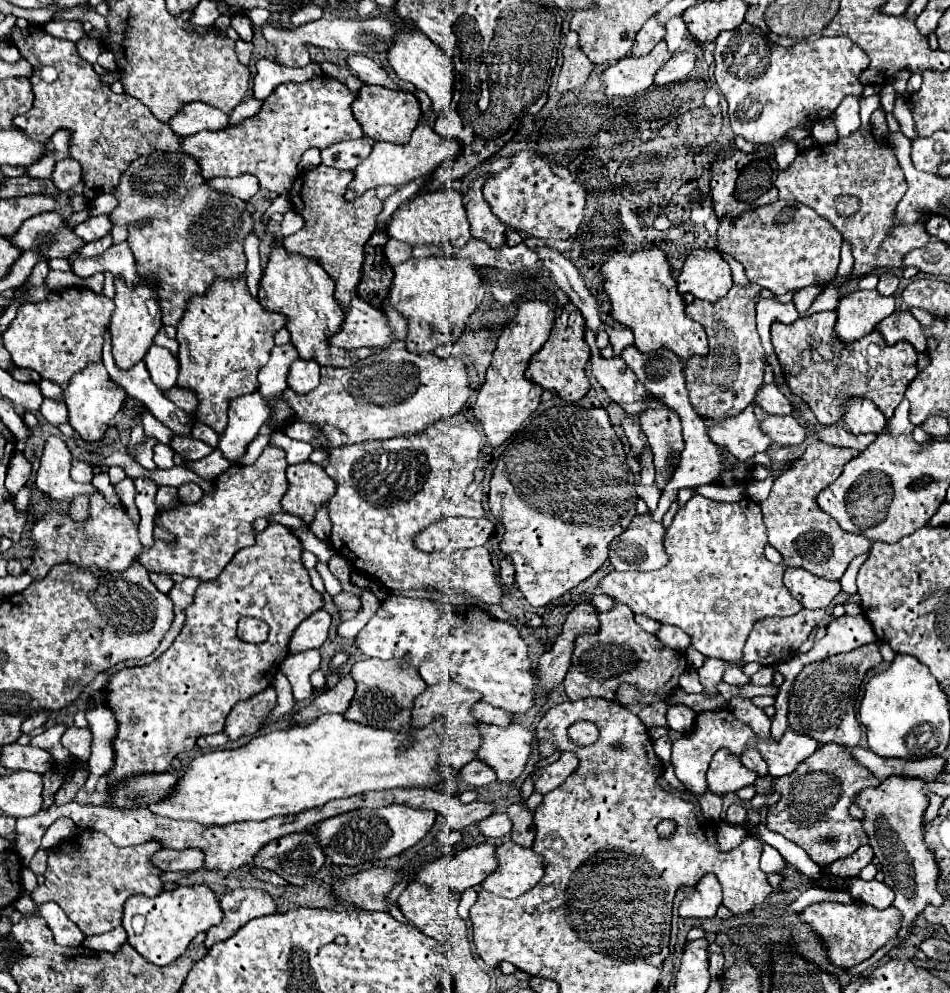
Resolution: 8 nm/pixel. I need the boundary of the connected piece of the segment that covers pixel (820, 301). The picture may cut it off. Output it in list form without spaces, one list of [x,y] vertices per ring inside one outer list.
[[[827,288],[827,292],[819,294],[819,298],[813,302],[813,306],[809,308],[809,312],[805,314],[815,314],[815,312],[823,312],[823,310],[835,310],[839,306],[839,300],[843,298],[843,292],[839,288]]]

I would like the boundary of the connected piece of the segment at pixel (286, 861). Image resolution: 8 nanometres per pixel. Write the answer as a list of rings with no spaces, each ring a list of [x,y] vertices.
[[[299,832],[265,844],[247,868],[265,868],[279,874],[289,884],[303,884],[323,866],[323,862],[325,856],[315,838],[309,832]]]

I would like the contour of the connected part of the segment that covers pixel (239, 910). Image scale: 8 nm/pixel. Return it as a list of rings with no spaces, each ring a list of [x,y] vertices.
[[[241,888],[241,890],[229,892],[229,894],[221,896],[219,904],[223,910],[223,920],[221,920],[221,924],[207,930],[207,938],[203,942],[207,950],[213,944],[231,938],[249,920],[275,912],[273,898],[267,892],[253,890],[253,888],[245,888],[245,890]]]

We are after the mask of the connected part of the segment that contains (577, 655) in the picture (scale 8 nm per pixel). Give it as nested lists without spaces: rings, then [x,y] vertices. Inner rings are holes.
[[[615,604],[613,610],[601,612],[601,628],[591,636],[581,636],[575,642],[573,664],[565,676],[565,692],[571,702],[581,698],[605,698],[615,700],[619,684],[631,682],[645,692],[645,702],[657,700],[655,694],[673,692],[679,676],[685,672],[685,654],[667,648],[655,634],[647,634],[637,622],[635,614],[625,604]]]

